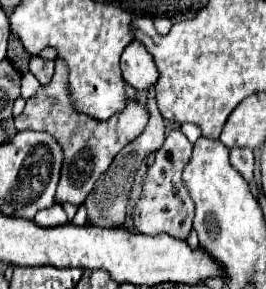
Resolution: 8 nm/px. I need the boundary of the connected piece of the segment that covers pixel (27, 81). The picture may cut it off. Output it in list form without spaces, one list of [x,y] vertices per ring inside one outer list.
[[[30,71],[22,75],[22,97],[24,99],[32,97],[38,91],[38,87],[40,87],[40,83],[38,83],[38,79]]]

